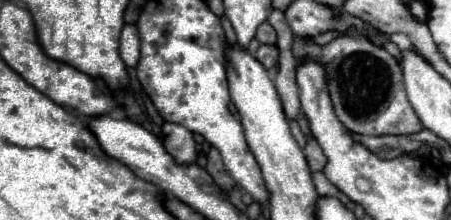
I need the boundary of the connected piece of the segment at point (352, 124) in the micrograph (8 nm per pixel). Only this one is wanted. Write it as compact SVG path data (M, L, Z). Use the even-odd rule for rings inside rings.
M337 36L325 46L309 44L307 38L293 38L293 56L297 60L313 58L325 66L327 88L341 124L357 134L415 134L423 130L417 114L407 102L403 72L399 62L379 46L373 46L363 36Z

